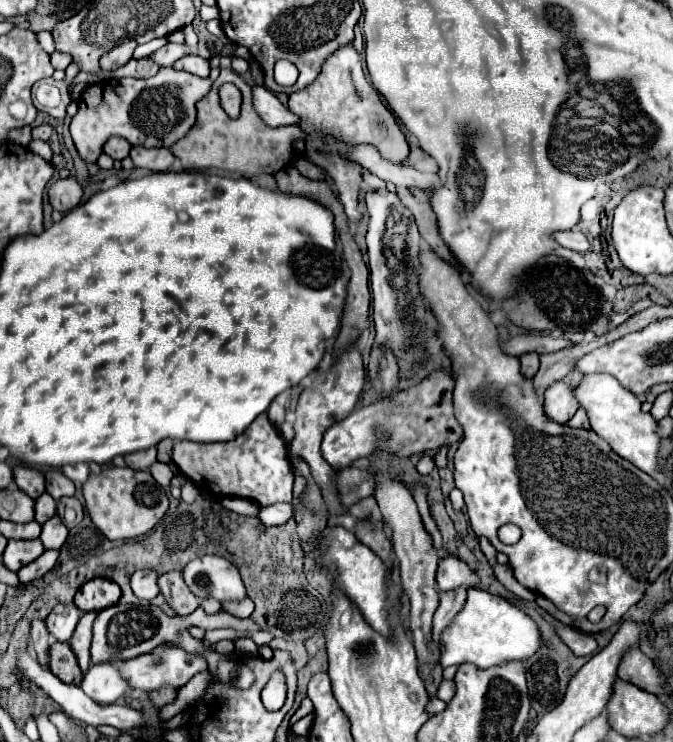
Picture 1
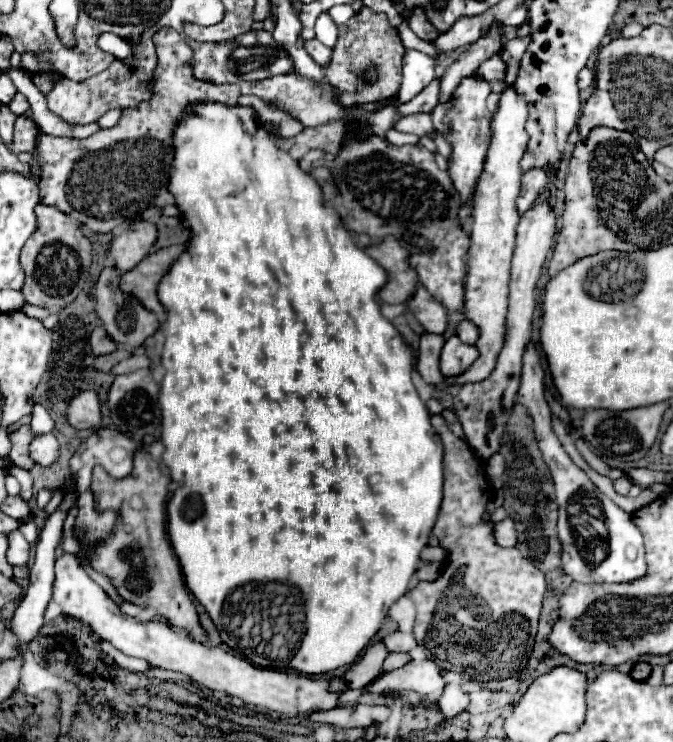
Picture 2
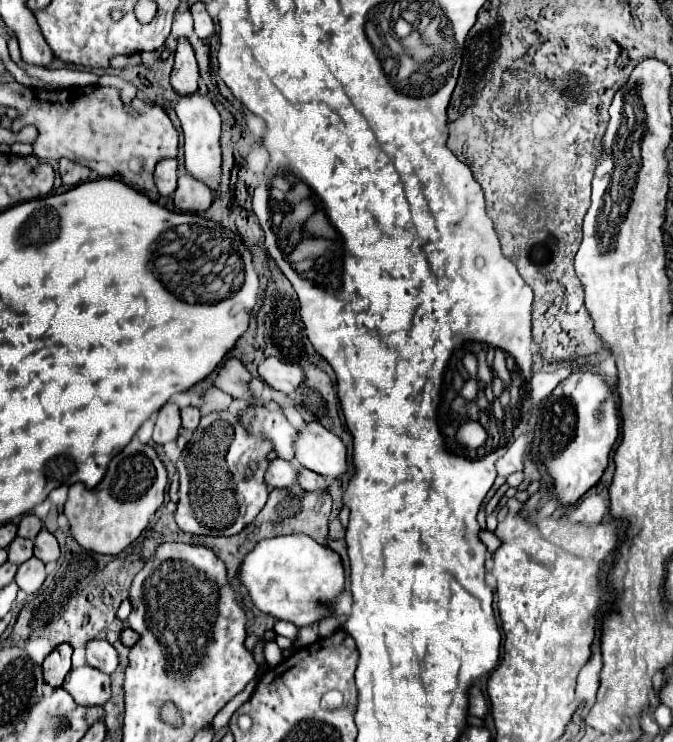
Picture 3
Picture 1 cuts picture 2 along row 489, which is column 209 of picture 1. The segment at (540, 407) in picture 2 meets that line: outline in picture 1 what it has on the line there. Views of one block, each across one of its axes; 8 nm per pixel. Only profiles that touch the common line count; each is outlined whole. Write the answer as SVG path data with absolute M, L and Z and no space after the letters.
M200 556L186 564L182 570L186 584L200 598L224 600L242 600L246 588L242 586L238 568L220 556Z

